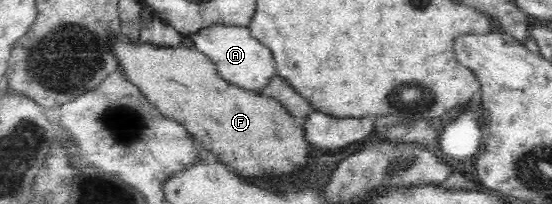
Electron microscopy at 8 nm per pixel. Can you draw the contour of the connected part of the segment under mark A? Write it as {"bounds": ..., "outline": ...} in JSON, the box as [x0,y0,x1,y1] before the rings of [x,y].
{"bounds":[190,25,275,92],"outline":[[[215,25],[215,27],[207,27],[190,37],[194,41],[194,47],[207,55],[212,63],[215,63],[219,75],[237,87],[261,92],[269,79],[275,75],[275,59],[271,55],[271,49],[255,38],[250,27]]]}

